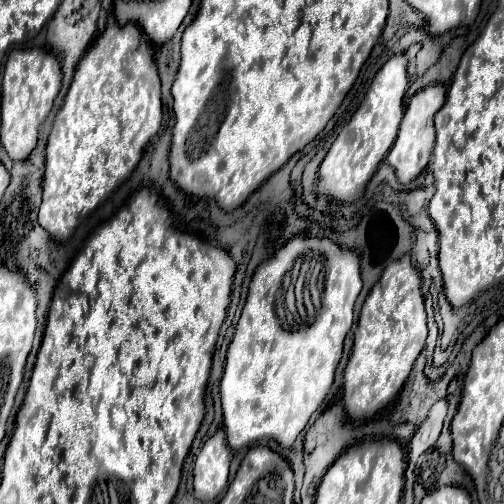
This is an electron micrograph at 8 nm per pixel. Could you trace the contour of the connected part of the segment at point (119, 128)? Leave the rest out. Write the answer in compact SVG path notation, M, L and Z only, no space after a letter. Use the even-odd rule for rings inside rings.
M134 22L126 26L108 24L94 46L84 54L76 68L72 86L64 98L60 112L46 146L46 172L42 178L42 206L38 220L56 242L66 242L74 234L82 218L86 218L100 202L104 202L136 168L142 158L144 146L162 126L162 100L160 78L154 64L154 52L142 38Z

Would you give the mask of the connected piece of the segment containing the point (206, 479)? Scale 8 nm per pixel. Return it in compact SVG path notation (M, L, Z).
M218 430L212 438L206 440L206 444L202 446L196 464L194 464L194 496L198 500L216 500L224 488L228 486L228 472L230 472L230 460L232 460L232 452L226 444L226 434L224 430Z

